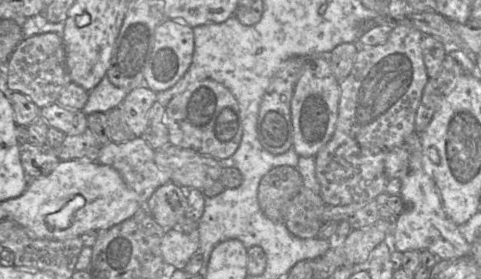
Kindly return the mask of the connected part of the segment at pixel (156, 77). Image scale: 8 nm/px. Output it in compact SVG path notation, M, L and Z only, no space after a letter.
M166 19L155 30L154 46L145 66L145 83L154 92L173 87L190 67L194 52L194 30L181 21Z

